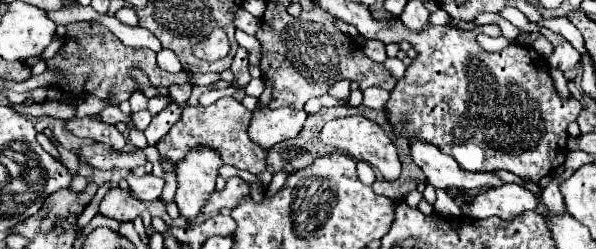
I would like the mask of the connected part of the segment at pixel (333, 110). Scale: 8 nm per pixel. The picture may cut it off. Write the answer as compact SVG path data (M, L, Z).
M362 104L356 108L349 105L324 107L322 111L310 115L304 123L304 129L294 139L282 141L268 149L268 171L272 175L280 173L280 171L284 171L286 175L292 175L292 173L308 167L310 163L314 163L314 159L318 159L322 155L322 141L318 139L318 133L324 127L324 123L328 119L356 114L363 115L363 108L366 117L366 111L369 108L363 106Z

